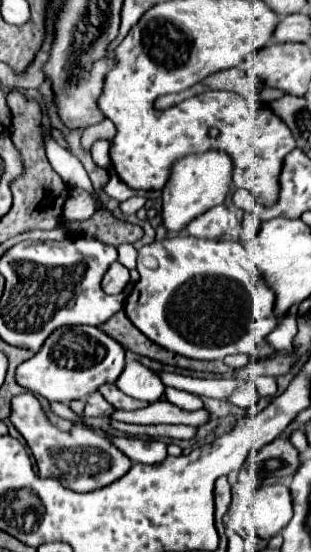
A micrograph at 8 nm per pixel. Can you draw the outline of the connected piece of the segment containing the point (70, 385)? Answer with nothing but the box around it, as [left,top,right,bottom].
[16,326,124,402]

